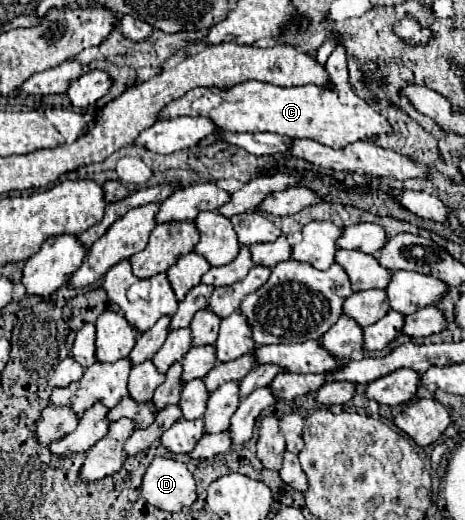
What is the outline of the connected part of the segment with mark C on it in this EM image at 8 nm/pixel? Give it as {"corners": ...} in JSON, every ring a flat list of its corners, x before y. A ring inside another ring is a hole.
{"corners":[[337,46,325,70,331,88,305,84,281,88,265,82,241,82,231,88,195,88,185,96,173,100,159,112,159,120,173,120,179,116,207,116,217,128,229,132,273,132,289,138,309,138,331,148,343,148,355,140,369,140,381,132,391,132,391,124,369,102,361,100,347,80,347,54]]}

